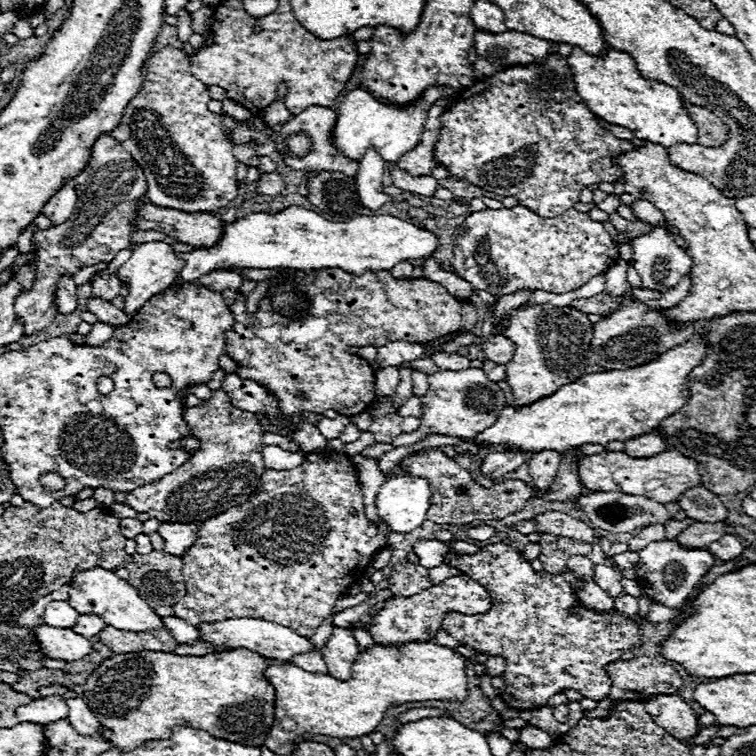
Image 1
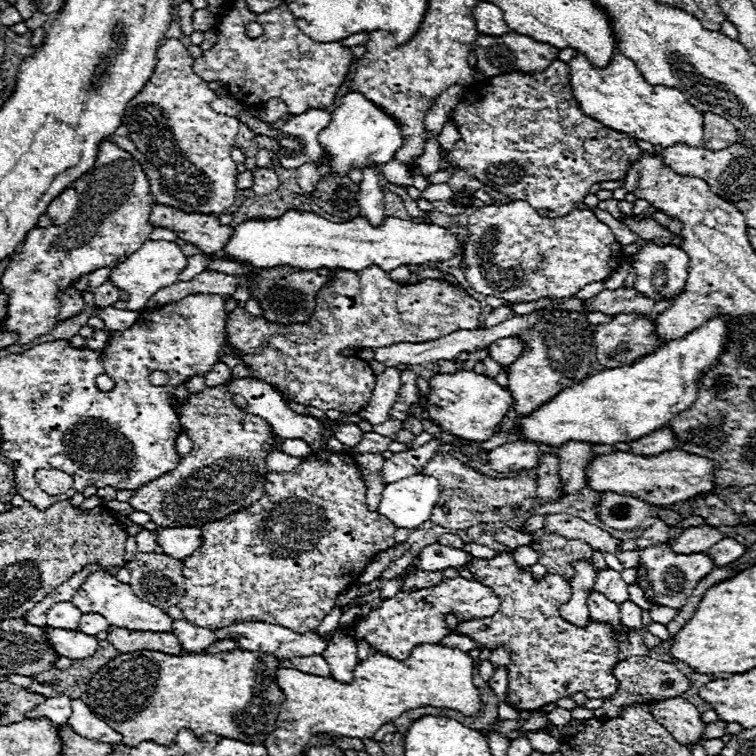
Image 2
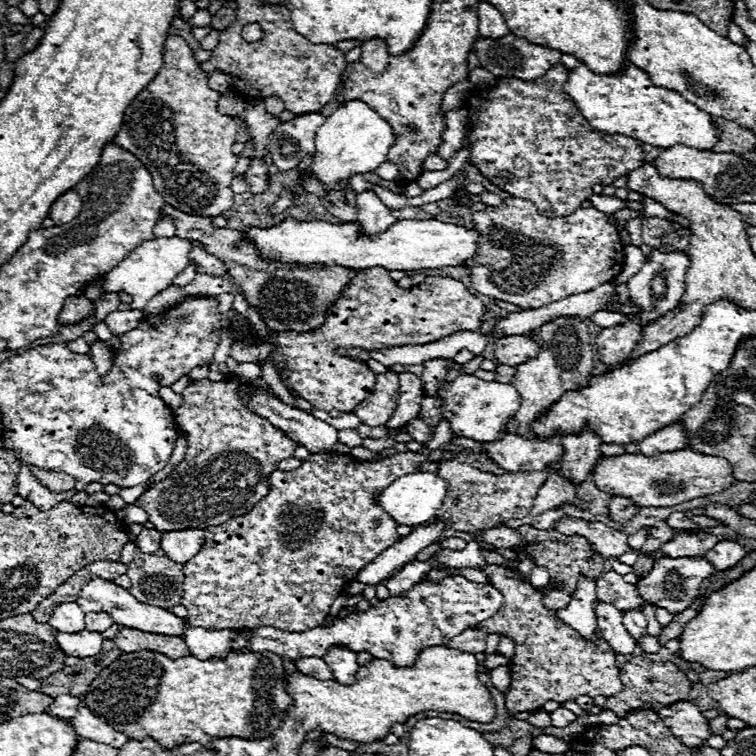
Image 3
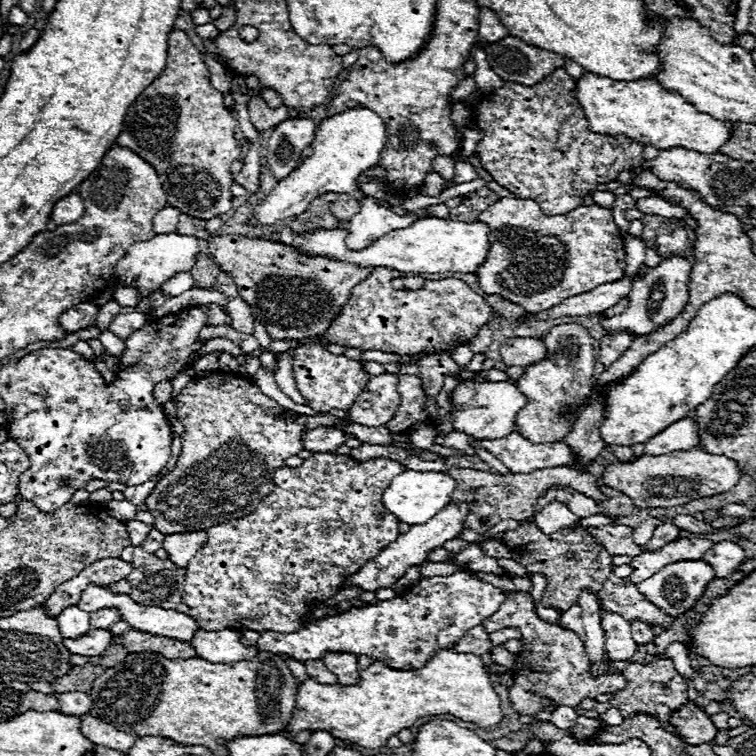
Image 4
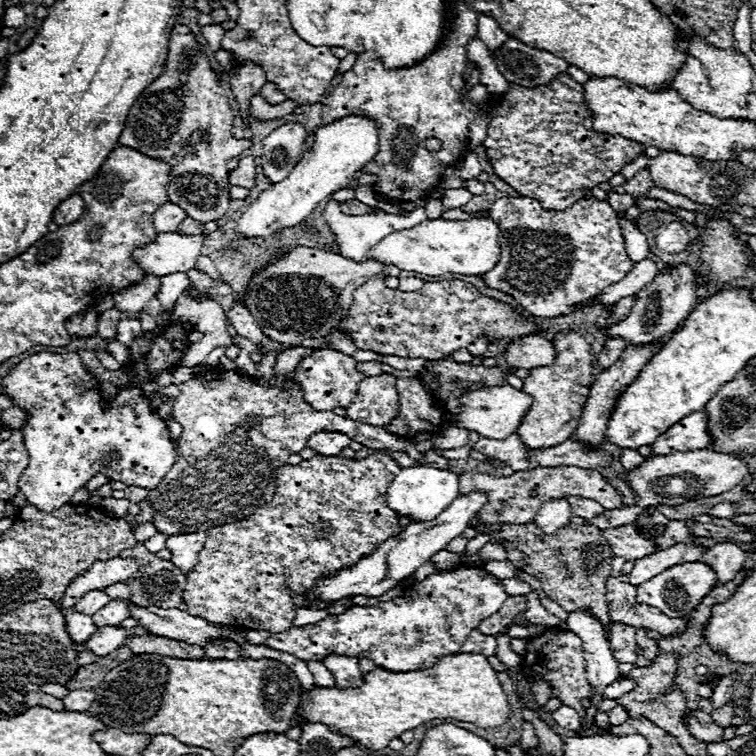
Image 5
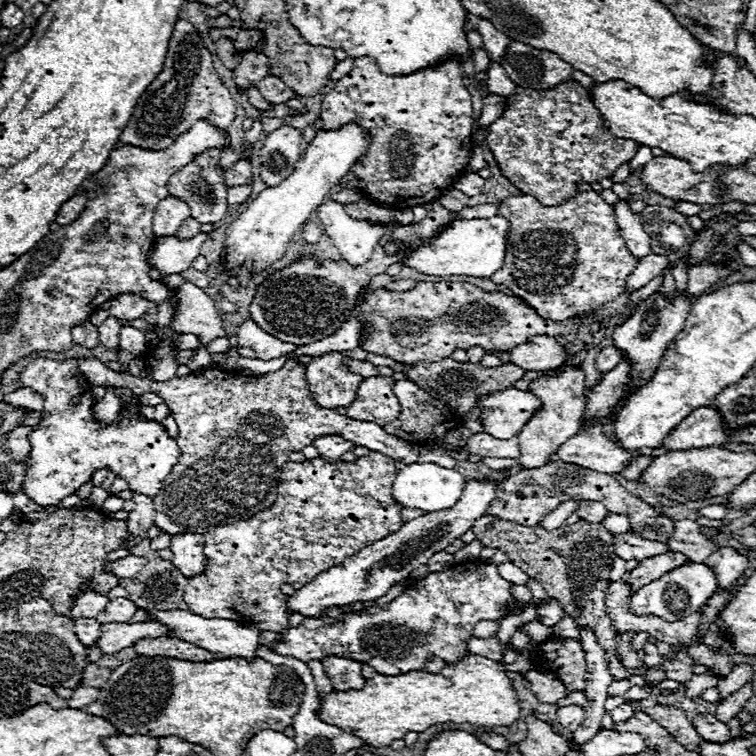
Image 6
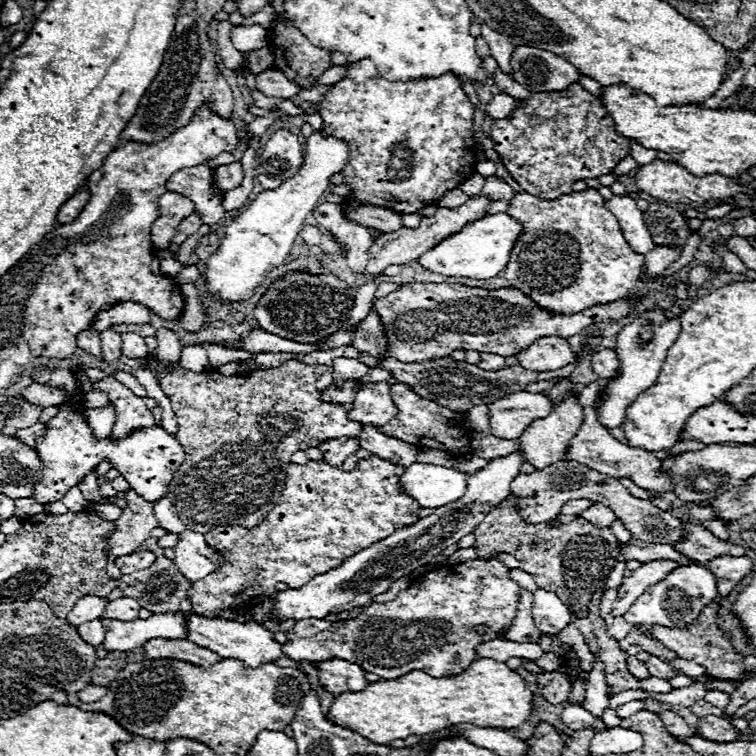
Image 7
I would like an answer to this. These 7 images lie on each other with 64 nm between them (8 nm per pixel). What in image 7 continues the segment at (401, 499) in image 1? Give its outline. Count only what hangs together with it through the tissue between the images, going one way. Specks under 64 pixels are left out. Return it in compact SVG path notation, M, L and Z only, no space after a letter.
M416 462L404 468L400 488L420 508L440 508L462 498L466 492L466 476L454 468Z

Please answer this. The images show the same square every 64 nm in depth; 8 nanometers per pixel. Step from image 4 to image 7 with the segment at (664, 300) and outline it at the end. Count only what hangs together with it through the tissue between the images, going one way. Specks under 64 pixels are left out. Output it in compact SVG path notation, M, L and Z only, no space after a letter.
M652 306L650 310L644 310L638 314L638 318L630 324L626 324L618 336L616 336L616 354L620 358L620 378L608 382L604 388L608 390L608 394L604 396L604 402L600 406L596 406L596 414L598 420L606 426L606 428L618 428L624 422L624 414L626 408L634 402L634 398L644 392L648 386L654 384L654 380L658 378L658 372L662 368L664 356L668 352L668 348L674 344L674 340L680 334L680 316L676 318L666 318L666 308L662 306Z

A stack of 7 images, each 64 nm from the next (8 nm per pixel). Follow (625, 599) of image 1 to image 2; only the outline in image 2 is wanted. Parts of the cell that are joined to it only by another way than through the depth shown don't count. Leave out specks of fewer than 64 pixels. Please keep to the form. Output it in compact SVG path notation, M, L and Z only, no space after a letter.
M626 600L620 604L620 620L624 626L638 630L642 628L642 616L640 616L640 606L636 606L632 600Z

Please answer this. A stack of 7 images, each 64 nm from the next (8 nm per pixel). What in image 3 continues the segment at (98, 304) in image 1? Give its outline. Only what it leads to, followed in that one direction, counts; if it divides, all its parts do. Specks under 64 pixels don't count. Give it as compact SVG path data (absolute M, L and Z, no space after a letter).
M116 310L116 312L110 312L110 316L106 316L106 324L108 324L112 334L122 334L122 332L138 328L142 318L144 318L142 312L134 312L134 310L122 312L122 310Z

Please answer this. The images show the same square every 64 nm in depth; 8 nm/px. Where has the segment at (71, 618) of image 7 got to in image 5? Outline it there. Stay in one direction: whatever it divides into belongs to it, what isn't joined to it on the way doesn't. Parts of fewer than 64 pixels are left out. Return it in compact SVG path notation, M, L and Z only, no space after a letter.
M90 590L90 592L86 592L86 594L80 598L80 602L74 606L74 610L86 612L86 614L92 616L92 614L98 612L100 608L104 608L110 600L112 600L112 598L110 598L104 590Z

